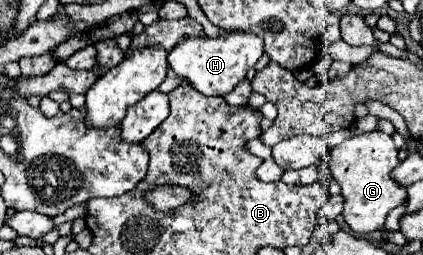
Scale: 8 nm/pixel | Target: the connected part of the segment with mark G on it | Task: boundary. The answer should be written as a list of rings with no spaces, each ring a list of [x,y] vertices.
[[[367,132],[347,138],[341,146],[331,150],[331,172],[341,186],[345,198],[343,218],[355,234],[369,234],[381,230],[387,214],[407,200],[405,186],[391,178],[391,170],[399,164],[399,150],[393,138],[383,132]]]

